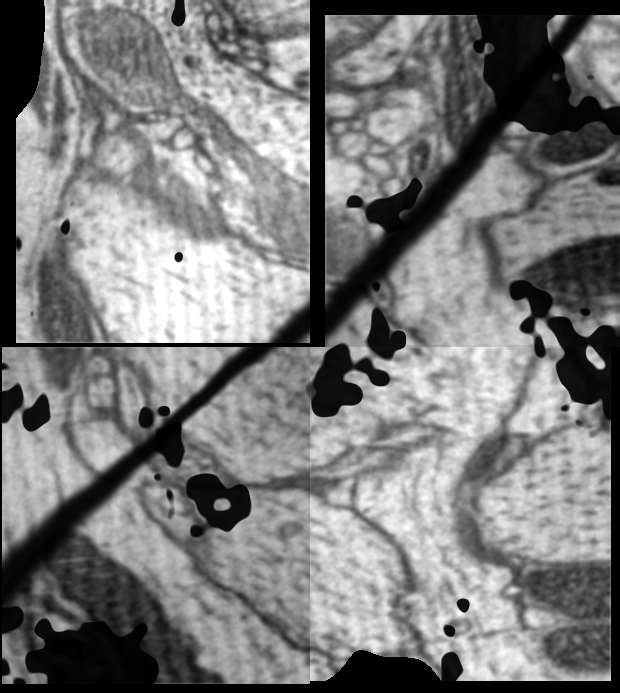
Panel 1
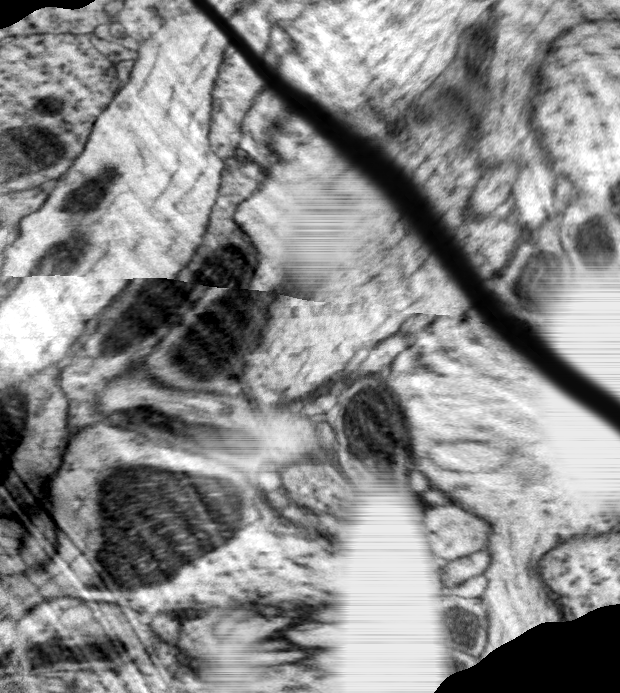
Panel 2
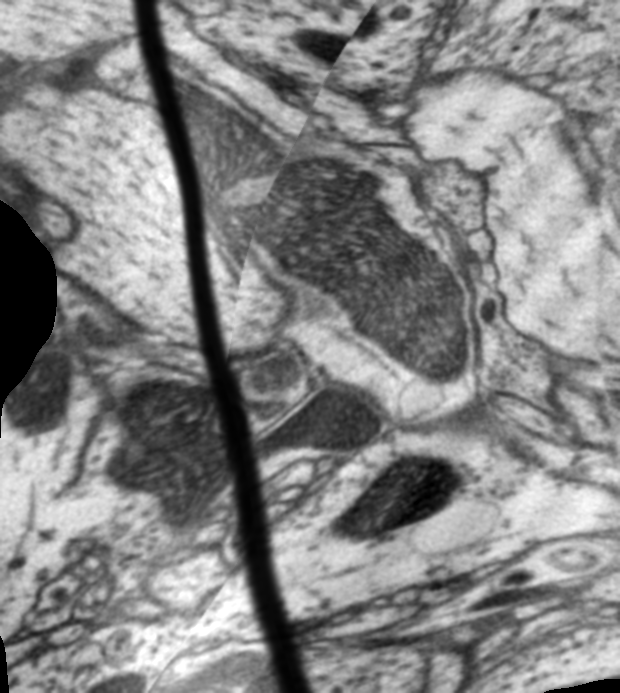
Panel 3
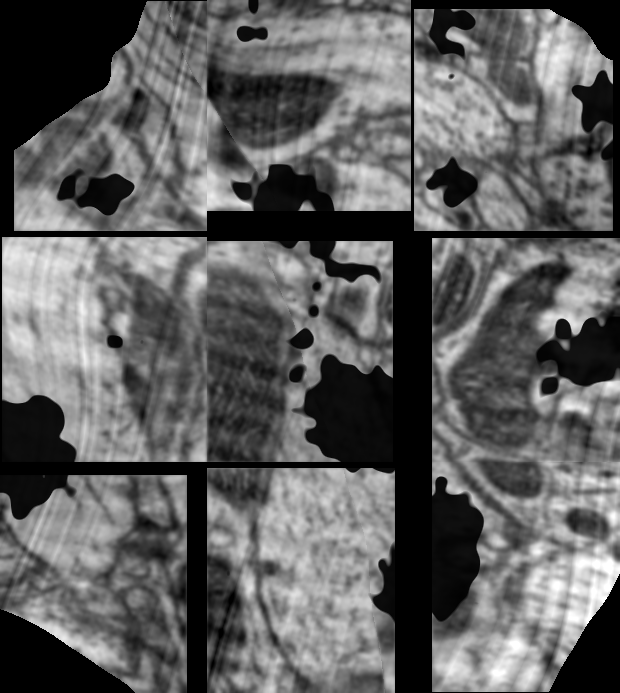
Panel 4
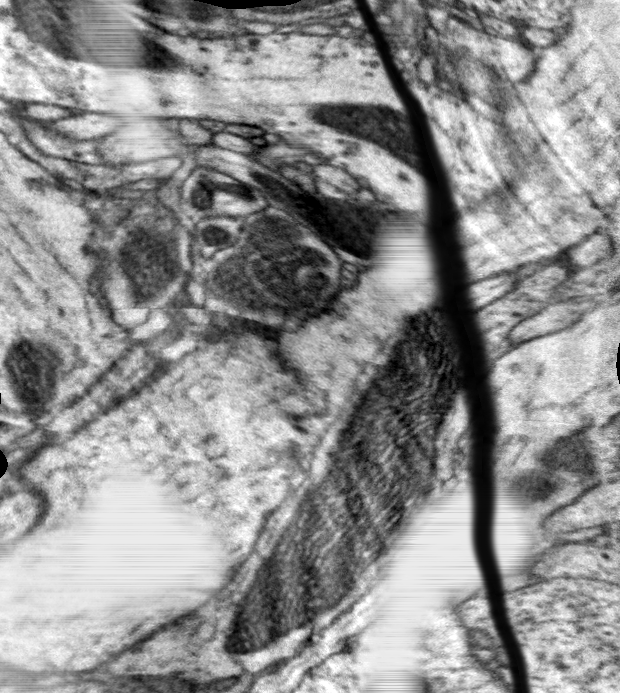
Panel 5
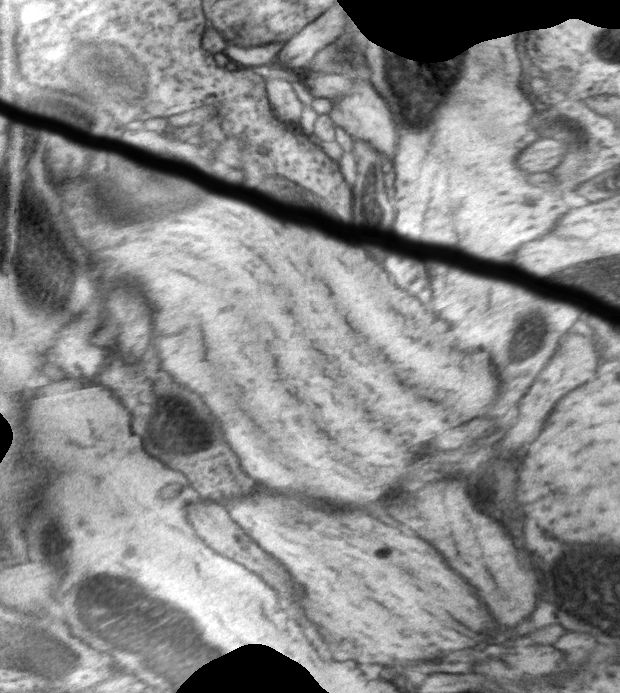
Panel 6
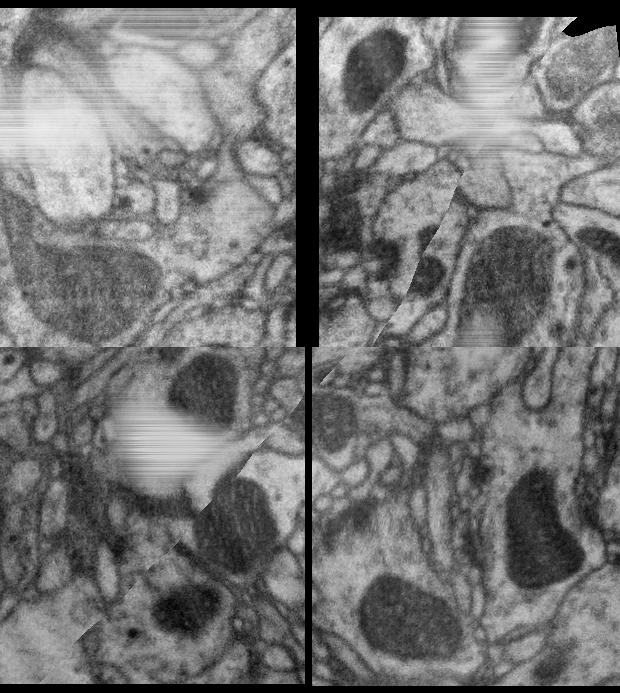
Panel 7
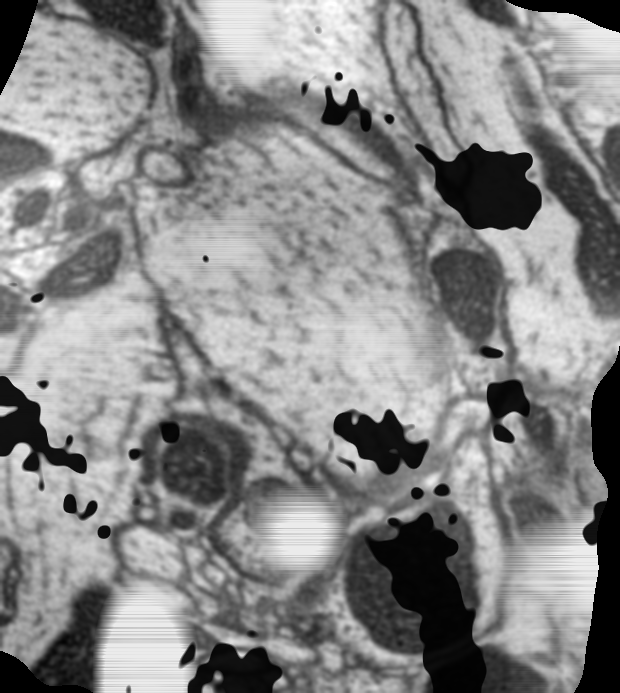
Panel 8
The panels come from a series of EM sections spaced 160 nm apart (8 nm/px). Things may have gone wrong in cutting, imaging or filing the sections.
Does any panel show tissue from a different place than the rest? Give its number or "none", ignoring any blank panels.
7

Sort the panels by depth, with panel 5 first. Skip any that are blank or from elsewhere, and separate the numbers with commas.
5, 3, 4, 2, 8, 6, 1

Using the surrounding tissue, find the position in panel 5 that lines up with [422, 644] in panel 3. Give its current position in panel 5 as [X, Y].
[400, 15]

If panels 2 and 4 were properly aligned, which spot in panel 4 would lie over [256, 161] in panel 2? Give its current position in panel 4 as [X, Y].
[171, 525]

